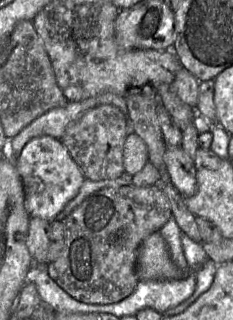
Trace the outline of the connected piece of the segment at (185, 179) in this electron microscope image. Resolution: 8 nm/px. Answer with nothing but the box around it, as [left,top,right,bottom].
[164,147,197,197]

